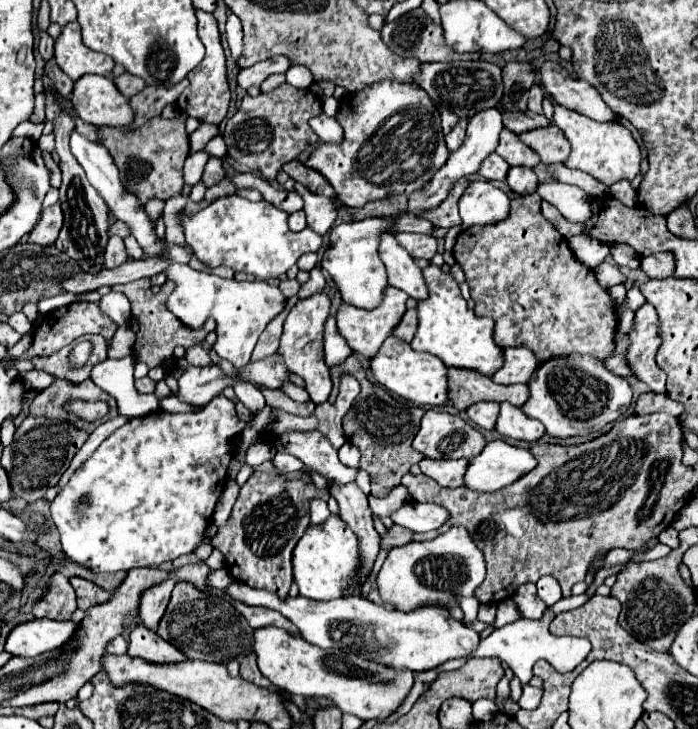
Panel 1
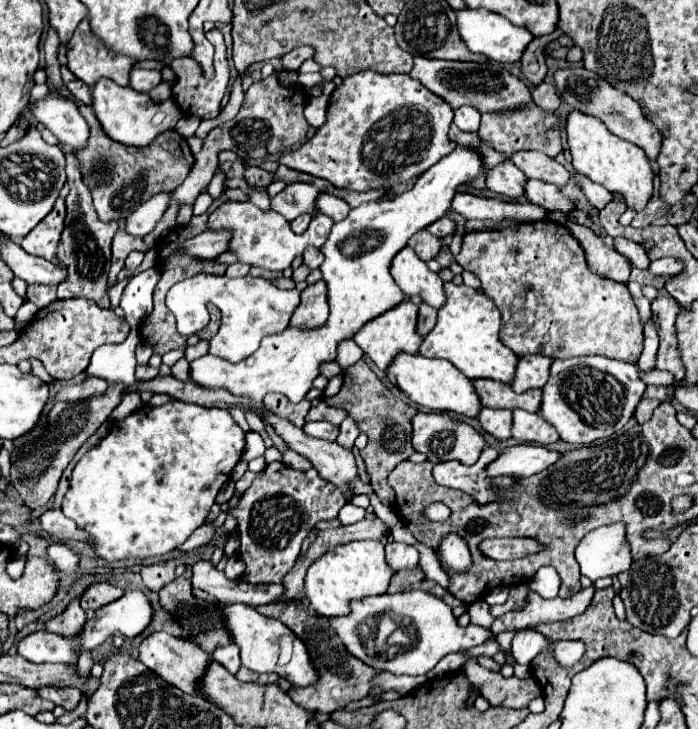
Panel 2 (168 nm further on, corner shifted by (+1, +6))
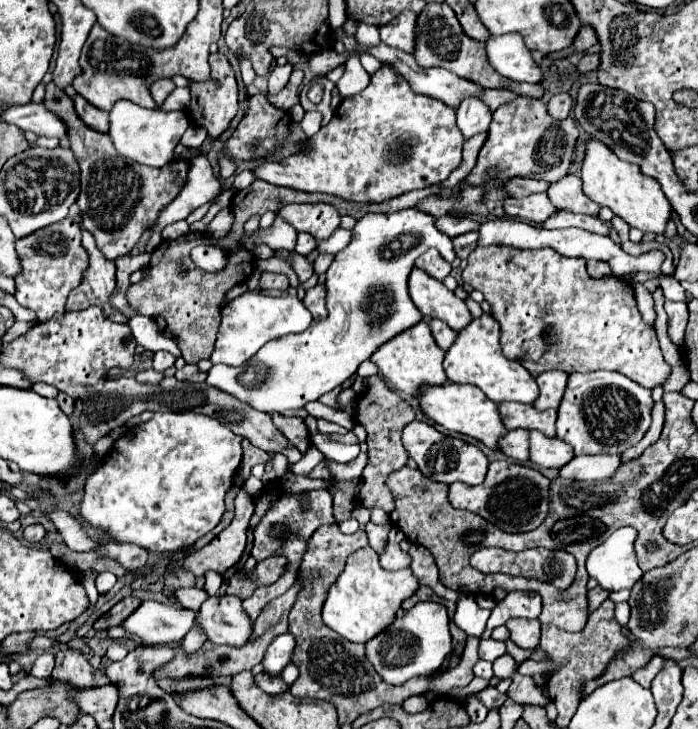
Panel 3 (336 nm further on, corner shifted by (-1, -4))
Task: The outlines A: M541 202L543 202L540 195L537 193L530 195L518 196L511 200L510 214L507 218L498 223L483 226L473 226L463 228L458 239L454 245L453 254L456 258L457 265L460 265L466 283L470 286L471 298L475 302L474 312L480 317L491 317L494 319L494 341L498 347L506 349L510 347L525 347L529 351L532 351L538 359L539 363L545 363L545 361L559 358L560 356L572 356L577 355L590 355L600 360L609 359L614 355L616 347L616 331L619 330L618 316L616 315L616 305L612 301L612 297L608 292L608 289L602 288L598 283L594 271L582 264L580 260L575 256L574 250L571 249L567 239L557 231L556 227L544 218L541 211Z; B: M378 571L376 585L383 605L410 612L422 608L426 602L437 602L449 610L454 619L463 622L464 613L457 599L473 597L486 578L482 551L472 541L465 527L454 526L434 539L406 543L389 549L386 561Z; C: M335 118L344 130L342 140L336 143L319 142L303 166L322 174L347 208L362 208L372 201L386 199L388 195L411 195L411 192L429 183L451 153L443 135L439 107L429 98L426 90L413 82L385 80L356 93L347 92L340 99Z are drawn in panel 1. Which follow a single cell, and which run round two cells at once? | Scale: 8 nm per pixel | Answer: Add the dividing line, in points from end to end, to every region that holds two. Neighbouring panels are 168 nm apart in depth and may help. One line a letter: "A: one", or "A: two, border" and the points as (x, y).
A: one
B: one
C: one

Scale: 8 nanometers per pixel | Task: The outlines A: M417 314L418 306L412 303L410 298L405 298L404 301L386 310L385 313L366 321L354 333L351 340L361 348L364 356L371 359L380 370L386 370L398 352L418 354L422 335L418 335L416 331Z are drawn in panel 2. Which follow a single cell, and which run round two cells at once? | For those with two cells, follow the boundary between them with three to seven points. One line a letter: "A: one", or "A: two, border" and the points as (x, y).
A: one

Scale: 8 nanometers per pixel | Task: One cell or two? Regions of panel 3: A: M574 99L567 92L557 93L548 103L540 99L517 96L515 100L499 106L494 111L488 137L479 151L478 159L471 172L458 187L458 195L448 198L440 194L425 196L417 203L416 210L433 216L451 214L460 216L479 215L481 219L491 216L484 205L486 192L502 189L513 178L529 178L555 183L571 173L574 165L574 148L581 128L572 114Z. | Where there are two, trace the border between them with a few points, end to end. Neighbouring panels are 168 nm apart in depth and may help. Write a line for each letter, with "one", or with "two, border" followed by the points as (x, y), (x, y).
A: two, border (548, 103), (546, 105), (547, 111), (554, 118), (562, 119), (570, 116)

